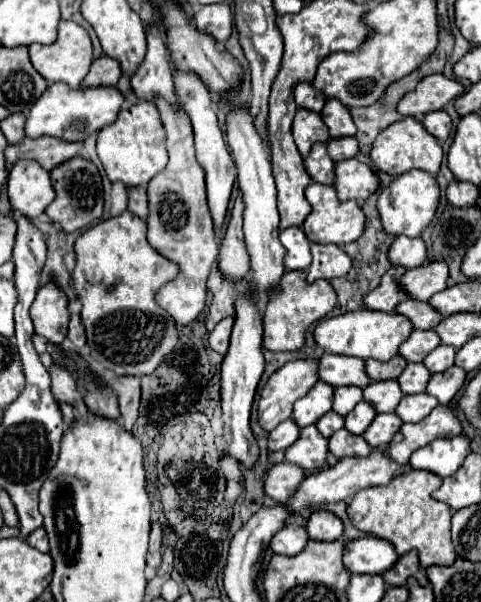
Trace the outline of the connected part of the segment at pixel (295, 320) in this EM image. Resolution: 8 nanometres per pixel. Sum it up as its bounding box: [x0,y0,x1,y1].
[263,270,337,352]

